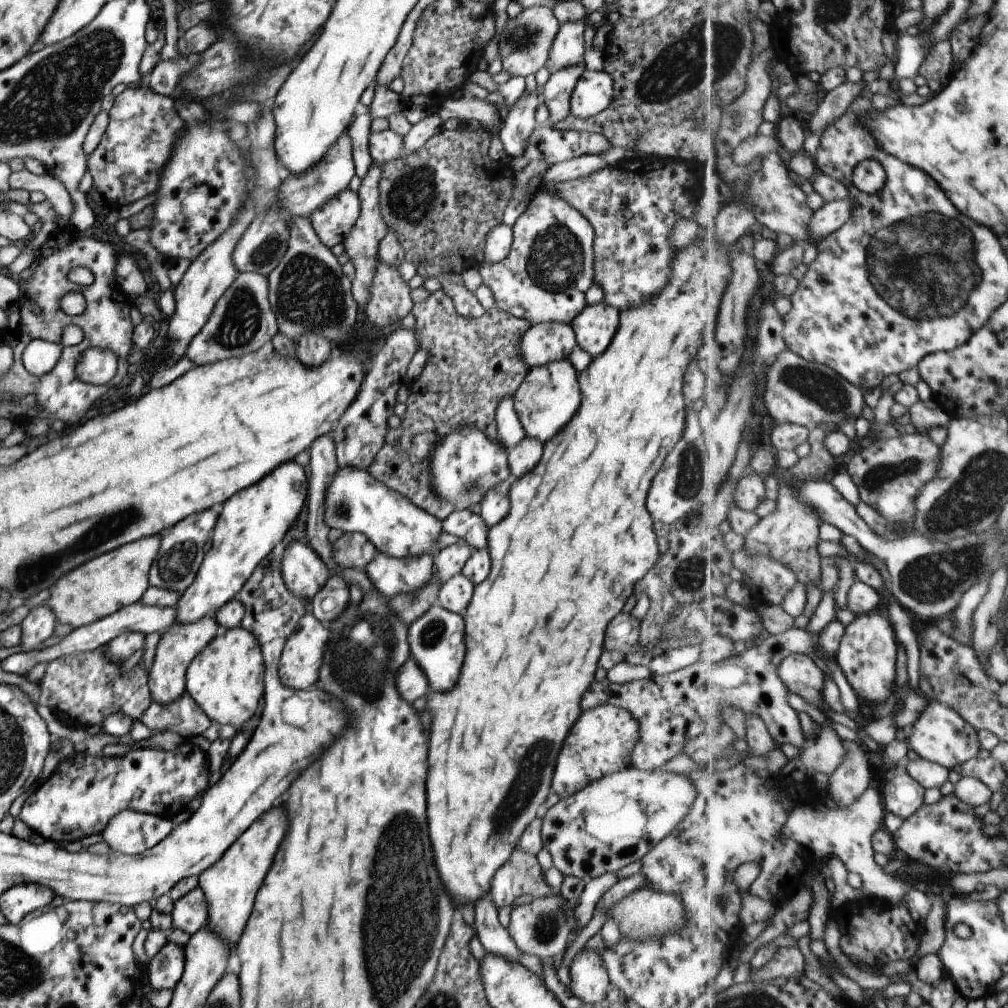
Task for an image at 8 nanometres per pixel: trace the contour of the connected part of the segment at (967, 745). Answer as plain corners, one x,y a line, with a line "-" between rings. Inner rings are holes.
922,674
920,690
928,697
928,708
924,715
914,724
908,732
908,744
921,758
941,763
950,771
954,766
964,766
966,762
977,758
983,748
979,730
967,722
955,709
943,704
932,688
928,677

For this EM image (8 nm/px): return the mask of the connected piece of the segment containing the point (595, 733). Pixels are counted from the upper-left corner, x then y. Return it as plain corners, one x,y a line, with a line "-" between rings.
602,704
592,710
581,712
556,759
551,790
554,790
560,799
570,798
586,788
590,782
627,769
631,766
632,752
639,738
636,719
630,712
618,706

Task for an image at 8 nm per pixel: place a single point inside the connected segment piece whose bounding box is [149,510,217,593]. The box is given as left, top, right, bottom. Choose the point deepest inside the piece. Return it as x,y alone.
181,552

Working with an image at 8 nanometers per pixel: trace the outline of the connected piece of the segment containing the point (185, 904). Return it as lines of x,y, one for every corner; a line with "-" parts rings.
200,886
174,903
171,917
173,927
193,935
208,922
208,902

